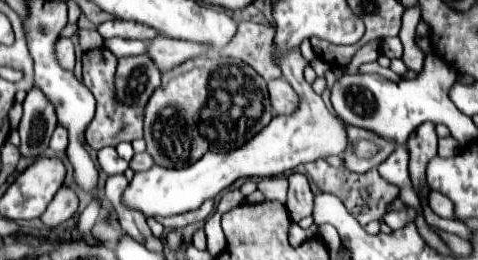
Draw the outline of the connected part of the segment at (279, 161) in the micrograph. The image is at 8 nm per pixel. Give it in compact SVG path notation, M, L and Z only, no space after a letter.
M298 47L296 51L284 51L284 55L280 55L280 69L284 79L300 95L300 107L292 115L276 115L264 127L264 131L256 133L256 137L252 137L248 143L244 143L244 147L238 147L236 151L208 151L202 159L198 159L198 163L182 169L164 169L160 165L154 165L148 171L136 173L124 189L124 205L128 209L140 211L146 219L172 217L198 209L204 201L214 199L220 191L230 187L240 177L276 177L300 163L326 159L330 155L342 155L348 147L346 125L326 109L322 97L316 95L304 81L302 71L306 65L308 61L302 57Z

